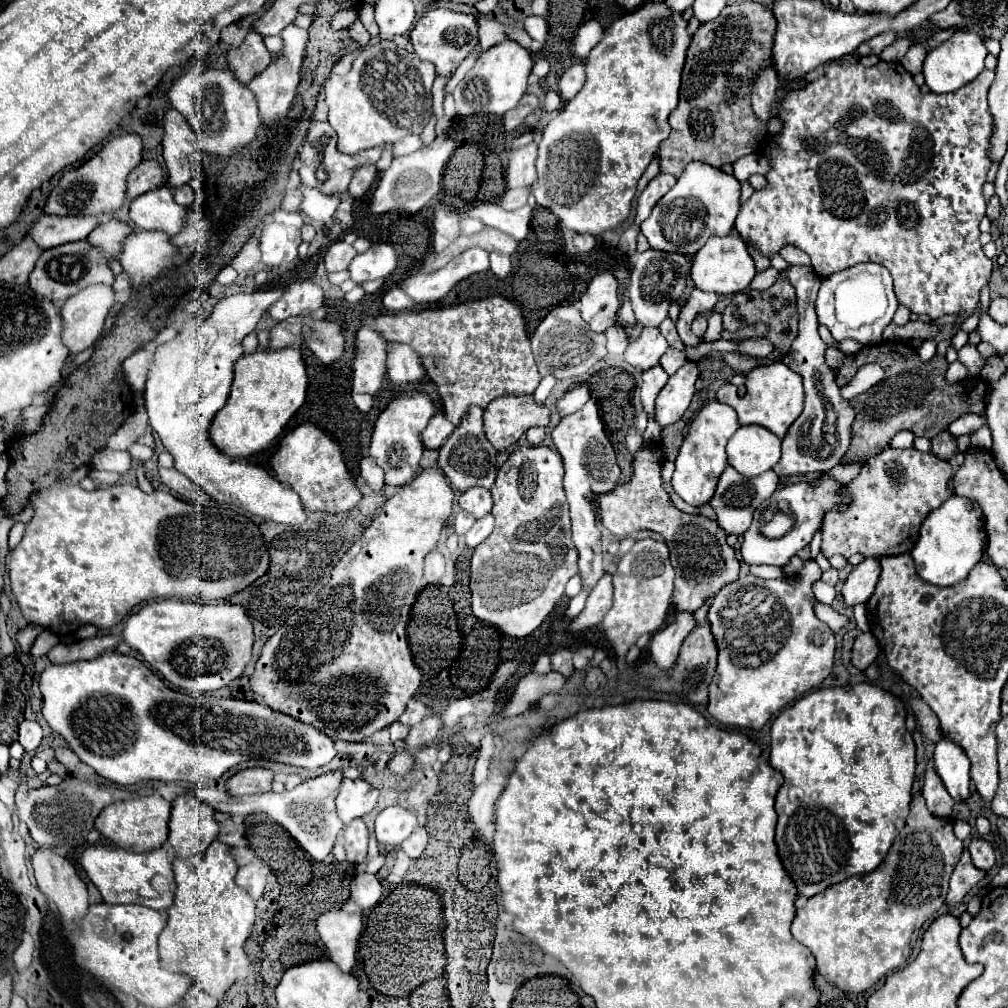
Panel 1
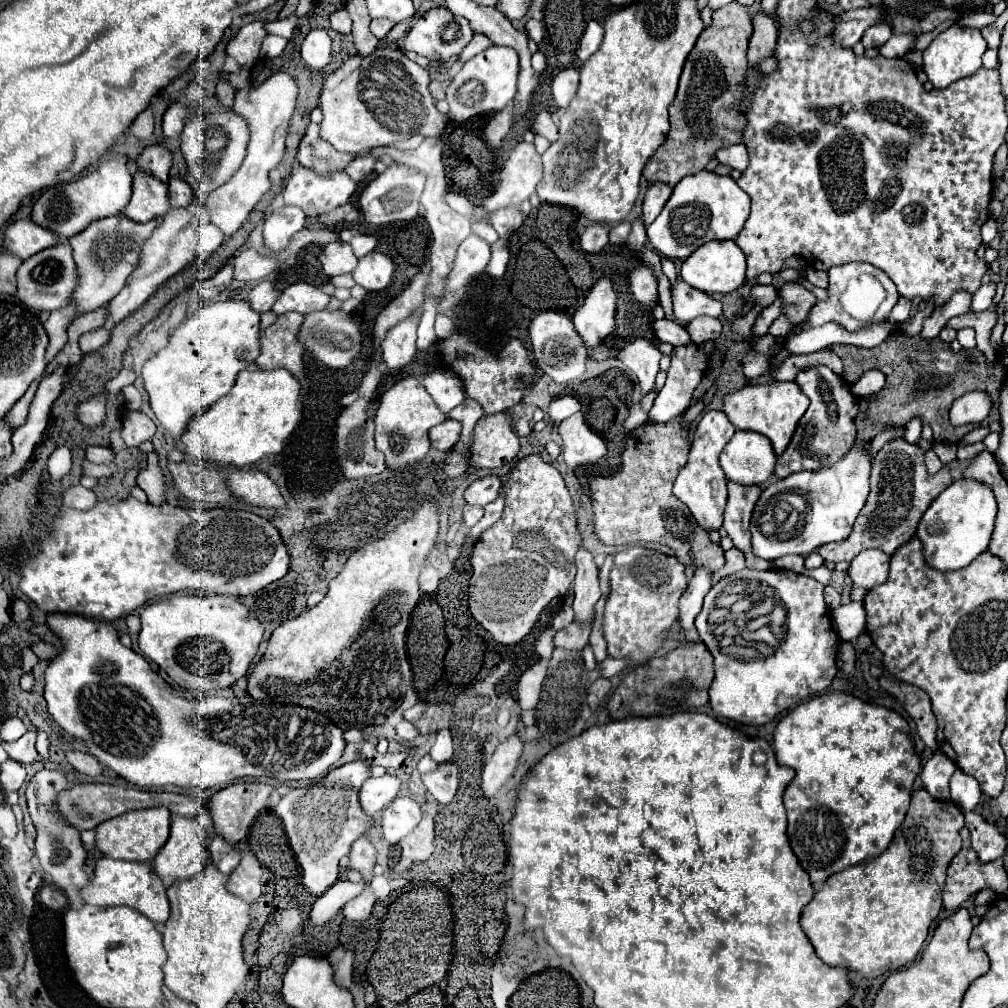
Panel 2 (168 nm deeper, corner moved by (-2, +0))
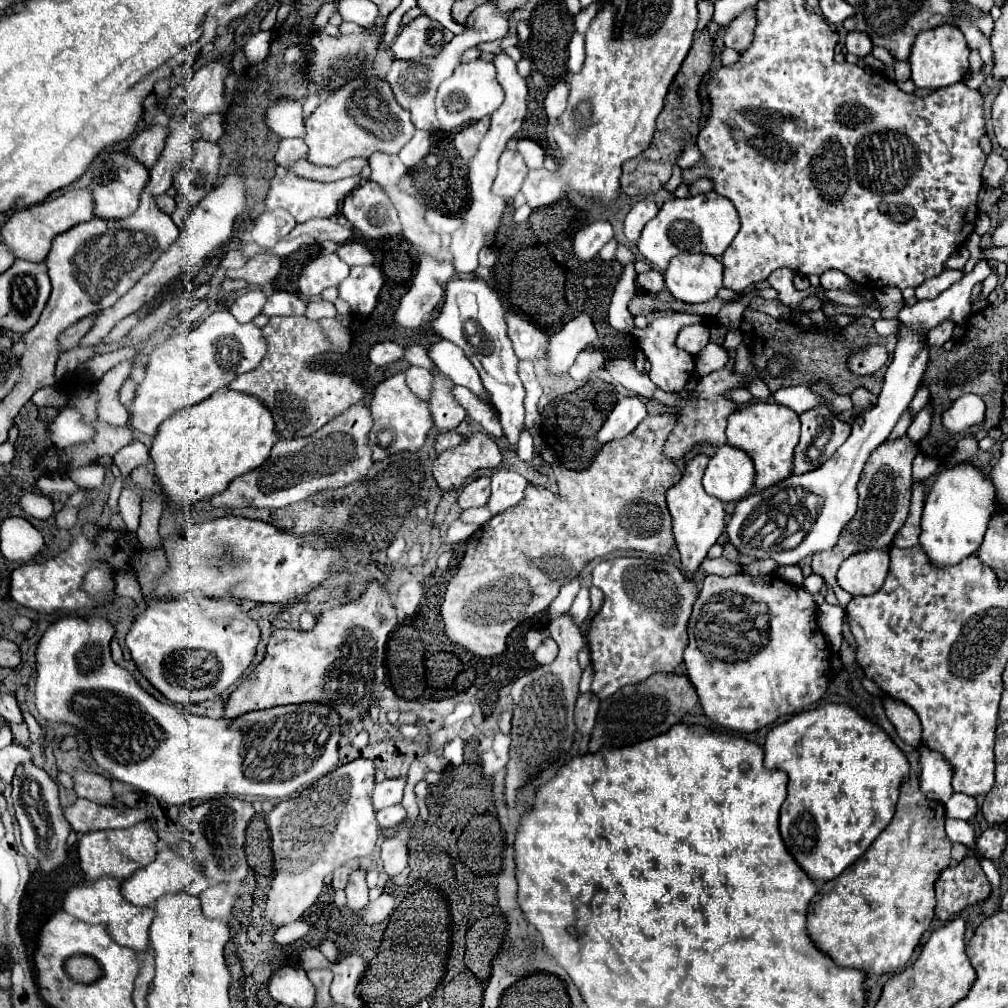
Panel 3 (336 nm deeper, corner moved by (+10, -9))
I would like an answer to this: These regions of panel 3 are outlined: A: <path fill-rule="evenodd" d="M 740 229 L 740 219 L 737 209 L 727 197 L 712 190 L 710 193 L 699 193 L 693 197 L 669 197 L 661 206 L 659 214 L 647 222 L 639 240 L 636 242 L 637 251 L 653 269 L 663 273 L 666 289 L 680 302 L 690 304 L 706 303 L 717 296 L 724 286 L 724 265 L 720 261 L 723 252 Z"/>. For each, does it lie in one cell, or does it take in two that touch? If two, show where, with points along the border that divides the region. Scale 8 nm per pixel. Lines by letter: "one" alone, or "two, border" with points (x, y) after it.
A: two, border (719, 258), (706, 253), (683, 251), (669, 260), (663, 272)

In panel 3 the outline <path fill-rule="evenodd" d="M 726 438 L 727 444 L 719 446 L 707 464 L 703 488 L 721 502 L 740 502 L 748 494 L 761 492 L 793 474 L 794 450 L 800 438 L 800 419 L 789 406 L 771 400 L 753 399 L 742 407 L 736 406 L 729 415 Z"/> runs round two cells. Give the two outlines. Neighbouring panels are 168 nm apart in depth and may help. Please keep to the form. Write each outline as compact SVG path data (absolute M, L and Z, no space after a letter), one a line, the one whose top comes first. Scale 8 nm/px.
M753 399L742 407L736 406L729 415L726 438L727 444L741 449L753 460L756 473L754 490L761 492L793 474L794 450L800 438L800 419L789 406L771 400Z
M724 444L707 464L703 476L705 492L727 503L740 502L754 493L755 464L741 449Z

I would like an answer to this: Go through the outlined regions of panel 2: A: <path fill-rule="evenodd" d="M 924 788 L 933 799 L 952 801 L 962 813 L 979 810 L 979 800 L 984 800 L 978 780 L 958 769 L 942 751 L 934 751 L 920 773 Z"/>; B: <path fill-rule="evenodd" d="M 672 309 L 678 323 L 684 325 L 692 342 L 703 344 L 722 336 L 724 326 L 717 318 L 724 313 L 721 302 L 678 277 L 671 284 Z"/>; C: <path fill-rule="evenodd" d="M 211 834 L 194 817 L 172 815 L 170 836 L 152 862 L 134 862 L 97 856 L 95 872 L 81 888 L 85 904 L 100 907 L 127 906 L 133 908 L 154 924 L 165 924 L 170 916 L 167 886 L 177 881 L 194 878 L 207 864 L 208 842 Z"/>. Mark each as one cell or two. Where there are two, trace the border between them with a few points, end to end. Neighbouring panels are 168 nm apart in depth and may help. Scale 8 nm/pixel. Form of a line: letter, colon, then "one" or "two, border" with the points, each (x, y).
A: two, border (958, 769), (949, 780), (949, 799)
B: two, border (716, 317), (697, 315), (684, 325)
C: two, border (151, 862), (152, 870), (167, 885)

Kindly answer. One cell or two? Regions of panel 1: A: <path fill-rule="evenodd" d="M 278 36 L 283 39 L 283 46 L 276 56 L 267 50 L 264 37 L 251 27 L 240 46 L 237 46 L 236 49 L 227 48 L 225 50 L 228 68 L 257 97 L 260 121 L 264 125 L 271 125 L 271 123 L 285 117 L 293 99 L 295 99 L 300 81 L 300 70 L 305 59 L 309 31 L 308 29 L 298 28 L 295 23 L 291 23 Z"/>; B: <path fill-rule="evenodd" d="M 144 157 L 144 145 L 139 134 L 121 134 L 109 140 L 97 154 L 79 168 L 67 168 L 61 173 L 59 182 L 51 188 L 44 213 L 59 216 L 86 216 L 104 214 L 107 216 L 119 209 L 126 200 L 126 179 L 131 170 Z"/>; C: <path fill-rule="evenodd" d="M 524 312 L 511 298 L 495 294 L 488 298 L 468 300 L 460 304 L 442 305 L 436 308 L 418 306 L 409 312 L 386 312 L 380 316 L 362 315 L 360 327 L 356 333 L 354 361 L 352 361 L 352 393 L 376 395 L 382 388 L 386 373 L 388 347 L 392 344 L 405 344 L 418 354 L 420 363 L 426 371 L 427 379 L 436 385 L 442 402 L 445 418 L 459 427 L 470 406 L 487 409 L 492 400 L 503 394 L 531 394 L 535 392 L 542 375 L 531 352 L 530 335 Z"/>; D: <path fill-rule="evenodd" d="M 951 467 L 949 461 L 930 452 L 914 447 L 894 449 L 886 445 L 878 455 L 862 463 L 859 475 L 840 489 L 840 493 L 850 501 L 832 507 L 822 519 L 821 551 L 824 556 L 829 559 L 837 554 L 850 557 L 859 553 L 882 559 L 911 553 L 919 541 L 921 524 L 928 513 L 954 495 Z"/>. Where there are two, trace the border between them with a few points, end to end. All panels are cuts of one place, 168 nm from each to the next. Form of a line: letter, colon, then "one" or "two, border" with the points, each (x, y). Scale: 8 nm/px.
A: two, border (273, 56), (266, 66), (246, 84)
B: one
C: two, border (360, 325), (372, 327), (387, 347)
D: one

